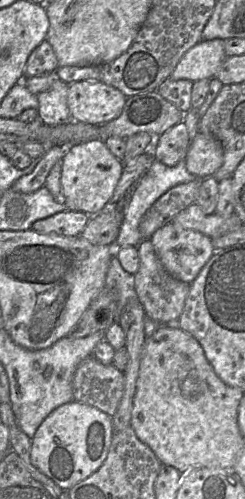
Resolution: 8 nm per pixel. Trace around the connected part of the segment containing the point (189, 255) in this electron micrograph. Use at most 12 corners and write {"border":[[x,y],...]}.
{"border":[[173,223],[150,241],[188,284],[215,253],[210,237]]}

